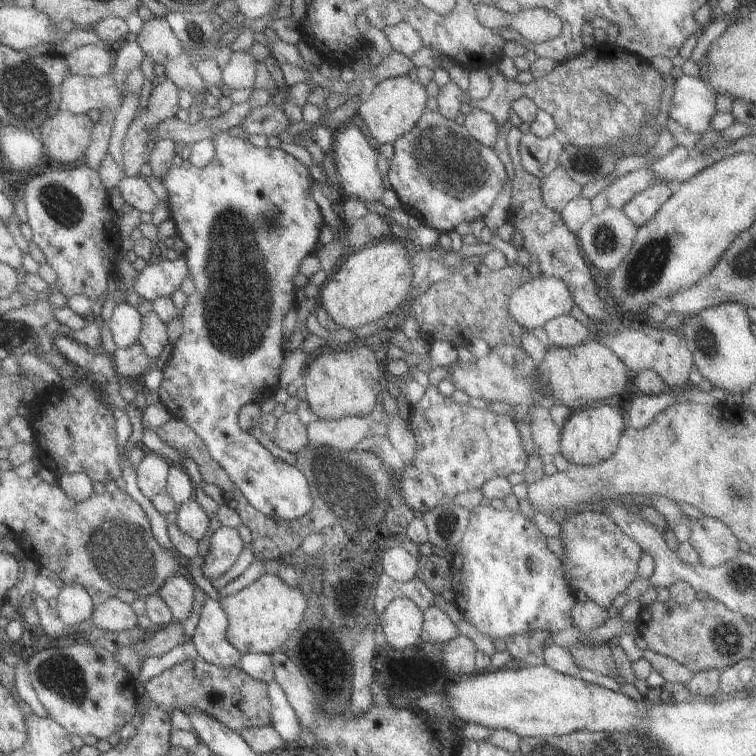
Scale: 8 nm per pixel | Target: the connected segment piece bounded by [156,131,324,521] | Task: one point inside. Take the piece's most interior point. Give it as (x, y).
(247, 219)

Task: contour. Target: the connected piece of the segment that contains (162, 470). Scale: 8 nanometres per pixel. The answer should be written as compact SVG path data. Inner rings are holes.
M147 452L143 460L134 467L137 488L145 498L153 498L164 490L169 465L166 459Z

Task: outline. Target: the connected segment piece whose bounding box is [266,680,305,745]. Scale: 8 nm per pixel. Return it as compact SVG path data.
M273 680L266 683L266 694L271 706L270 725L281 736L285 745L289 740L295 740L299 734L305 734L303 730L299 730L299 722L279 684Z

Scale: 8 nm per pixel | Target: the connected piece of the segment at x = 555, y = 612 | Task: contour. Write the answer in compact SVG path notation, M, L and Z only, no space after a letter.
M477 505L469 510L468 528L455 544L451 562L448 562L447 578L460 618L493 640L531 630L557 633L569 628L572 625L570 610L575 602L574 594L565 582L560 559L547 549L545 539L546 536L535 527L531 512L526 508L517 511L503 507L497 510L491 505Z

